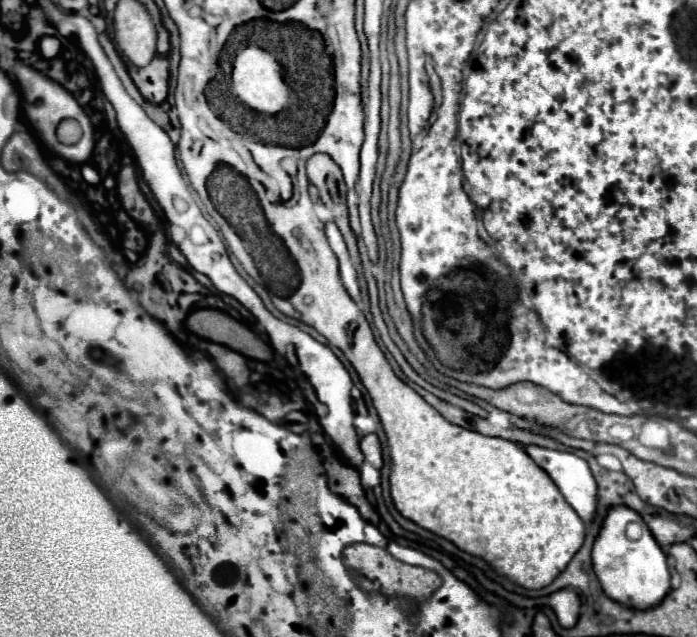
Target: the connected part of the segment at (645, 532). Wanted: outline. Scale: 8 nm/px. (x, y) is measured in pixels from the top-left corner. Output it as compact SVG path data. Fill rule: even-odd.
M611 507L593 545L593 569L605 595L629 609L651 609L671 591L667 555L643 519L629 507Z

